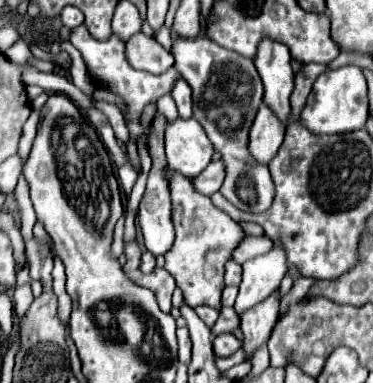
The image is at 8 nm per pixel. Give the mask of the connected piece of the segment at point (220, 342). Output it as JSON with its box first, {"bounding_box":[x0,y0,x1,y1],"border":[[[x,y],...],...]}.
{"bounding_box":[214,333,240,357],"border":[[[224,333],[224,335],[214,337],[214,353],[216,353],[216,357],[230,357],[238,349],[240,349],[240,341],[234,335]]]}

